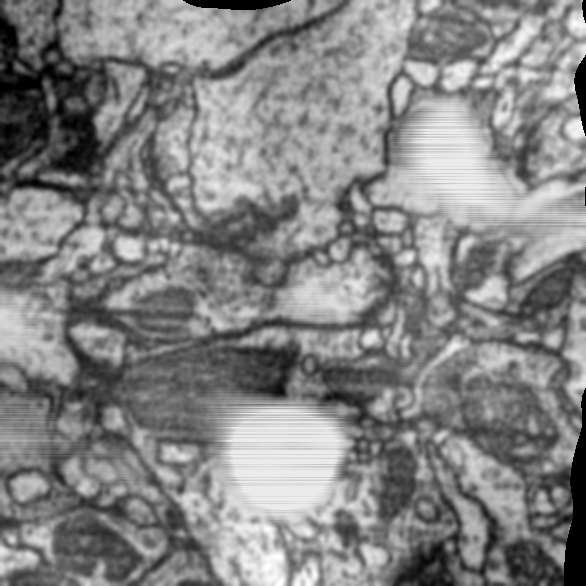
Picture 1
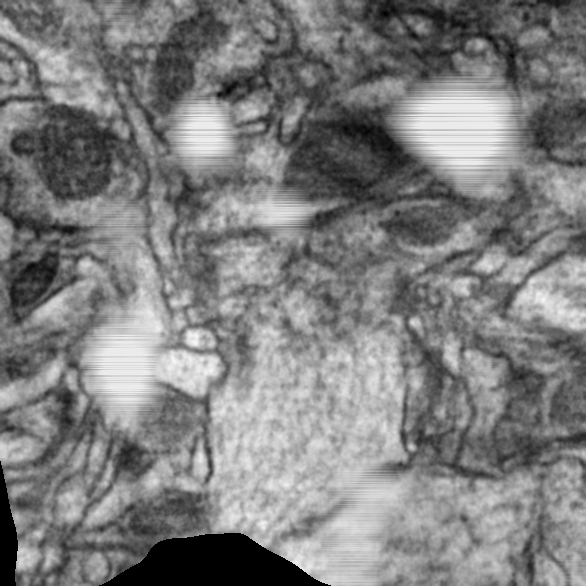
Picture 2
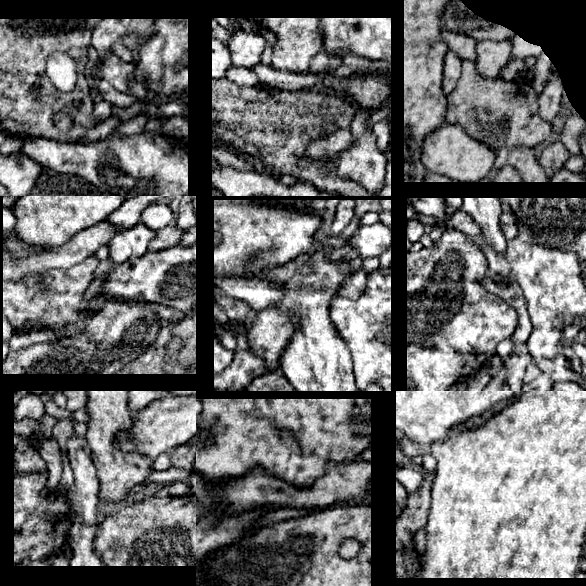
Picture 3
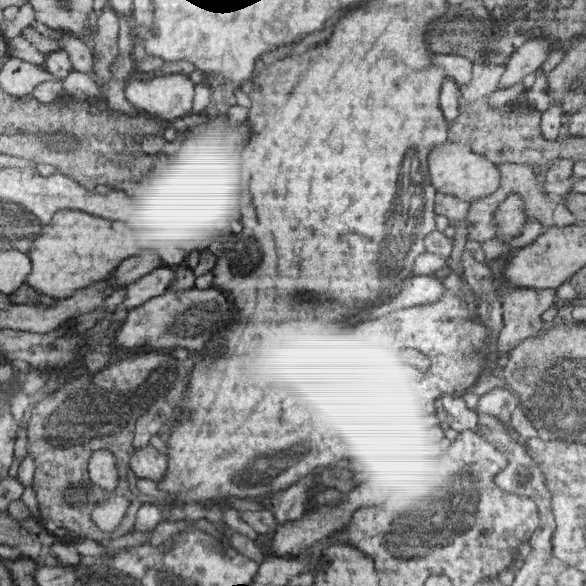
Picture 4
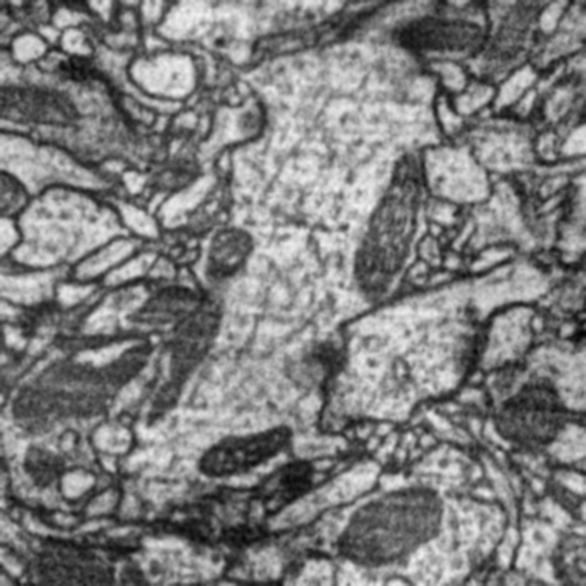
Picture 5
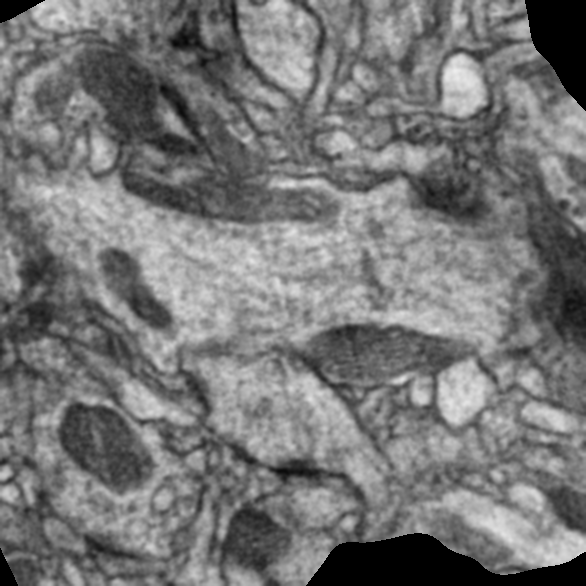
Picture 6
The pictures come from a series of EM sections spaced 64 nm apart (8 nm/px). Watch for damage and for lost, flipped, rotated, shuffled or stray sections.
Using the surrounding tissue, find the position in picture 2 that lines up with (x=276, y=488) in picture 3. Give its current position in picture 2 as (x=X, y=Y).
(x=327, y=246)

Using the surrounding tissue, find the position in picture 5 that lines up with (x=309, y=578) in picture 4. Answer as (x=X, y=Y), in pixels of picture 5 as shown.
(x=270, y=570)

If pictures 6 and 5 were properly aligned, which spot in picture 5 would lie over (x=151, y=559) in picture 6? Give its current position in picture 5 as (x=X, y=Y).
(x=509, y=522)

